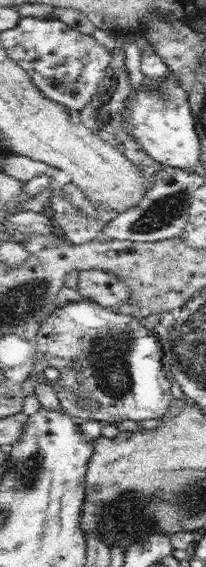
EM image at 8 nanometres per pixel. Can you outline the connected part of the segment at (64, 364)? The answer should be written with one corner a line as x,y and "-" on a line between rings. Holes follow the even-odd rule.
82,296
79,301
58,307
36,334
34,373
22,385
24,395
29,397
35,385
44,381
55,390
65,414
73,419
113,424
126,420
157,421
165,416
173,401
171,383
161,364
163,345
151,324
141,325
139,318
138,314
114,311
-
46,367
60,370
56,381
47,379
-
87,398
98,401
100,407
86,408
83,401

